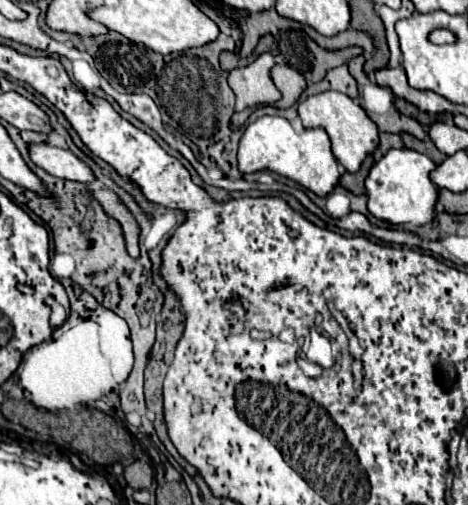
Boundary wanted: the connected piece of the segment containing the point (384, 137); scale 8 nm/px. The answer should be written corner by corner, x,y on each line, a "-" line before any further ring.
380,133
380,145
378,145
378,149
374,151
374,159
378,161
388,149
392,149
392,147
402,147
402,139
400,139
400,135
396,135
396,133

